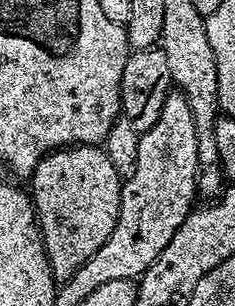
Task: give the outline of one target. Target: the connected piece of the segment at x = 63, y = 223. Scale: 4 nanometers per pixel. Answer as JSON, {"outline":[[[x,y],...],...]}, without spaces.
{"outline":[[[72,145],[43,156],[29,184],[51,274],[57,279],[71,277],[113,233],[119,210],[120,170],[109,163],[99,145]]]}

